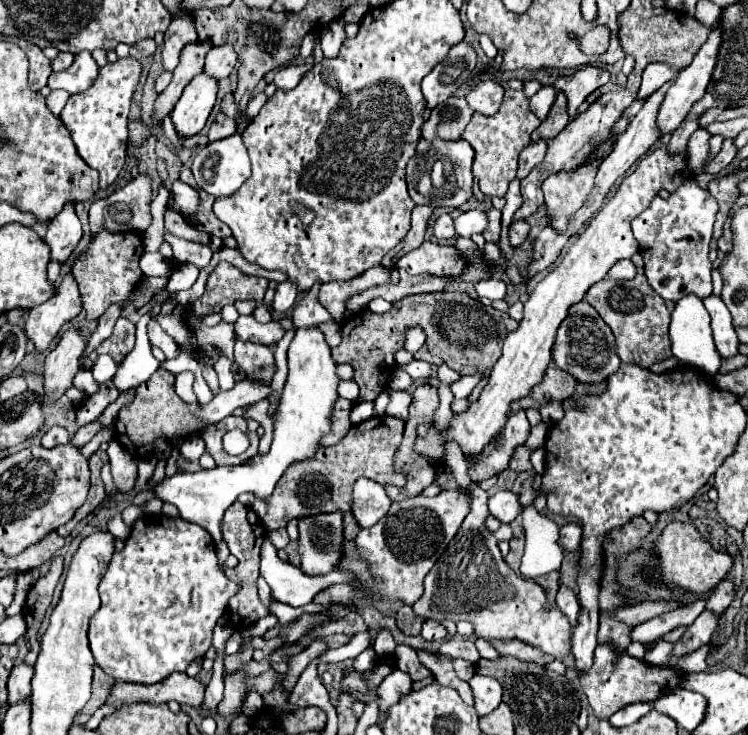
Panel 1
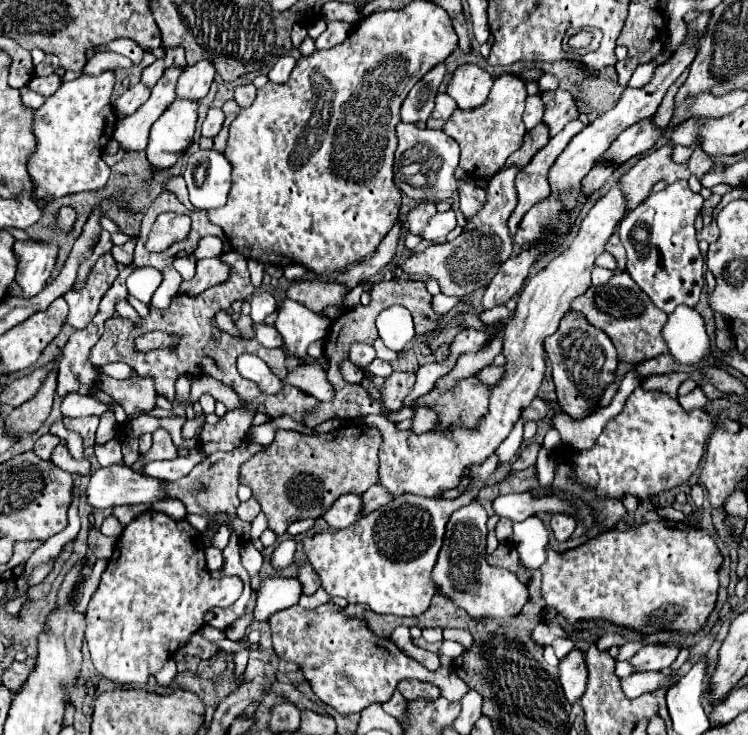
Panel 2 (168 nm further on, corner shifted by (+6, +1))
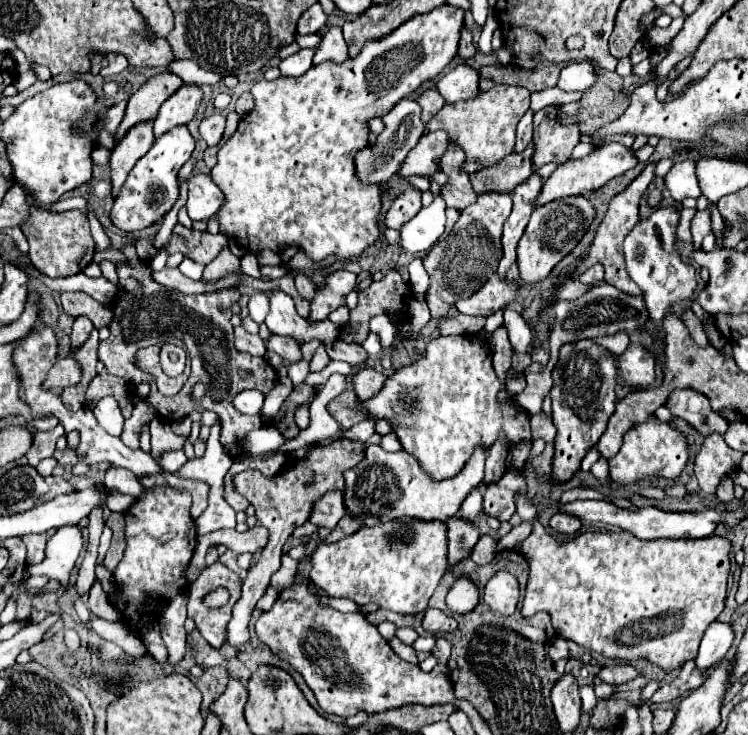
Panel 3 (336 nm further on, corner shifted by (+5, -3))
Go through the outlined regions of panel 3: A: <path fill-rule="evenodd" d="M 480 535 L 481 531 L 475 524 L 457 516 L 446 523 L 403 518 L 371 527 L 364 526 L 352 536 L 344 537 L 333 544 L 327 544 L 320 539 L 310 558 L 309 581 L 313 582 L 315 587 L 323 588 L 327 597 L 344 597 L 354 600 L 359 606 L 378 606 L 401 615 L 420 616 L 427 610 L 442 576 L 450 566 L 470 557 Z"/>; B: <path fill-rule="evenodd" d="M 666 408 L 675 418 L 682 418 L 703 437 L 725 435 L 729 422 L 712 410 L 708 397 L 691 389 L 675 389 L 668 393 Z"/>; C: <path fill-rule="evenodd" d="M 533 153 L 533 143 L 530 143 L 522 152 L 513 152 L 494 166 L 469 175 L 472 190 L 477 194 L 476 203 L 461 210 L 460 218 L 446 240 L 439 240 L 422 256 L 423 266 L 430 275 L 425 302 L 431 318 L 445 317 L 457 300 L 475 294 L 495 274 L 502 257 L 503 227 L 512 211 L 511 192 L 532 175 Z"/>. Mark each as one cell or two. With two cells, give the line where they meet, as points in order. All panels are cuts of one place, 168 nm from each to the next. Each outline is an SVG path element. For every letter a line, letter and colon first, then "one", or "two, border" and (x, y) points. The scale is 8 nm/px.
A: two, border (445, 523), (446, 560), (450, 565)
B: one
C: two, border (510, 193), (491, 191), (477, 195)

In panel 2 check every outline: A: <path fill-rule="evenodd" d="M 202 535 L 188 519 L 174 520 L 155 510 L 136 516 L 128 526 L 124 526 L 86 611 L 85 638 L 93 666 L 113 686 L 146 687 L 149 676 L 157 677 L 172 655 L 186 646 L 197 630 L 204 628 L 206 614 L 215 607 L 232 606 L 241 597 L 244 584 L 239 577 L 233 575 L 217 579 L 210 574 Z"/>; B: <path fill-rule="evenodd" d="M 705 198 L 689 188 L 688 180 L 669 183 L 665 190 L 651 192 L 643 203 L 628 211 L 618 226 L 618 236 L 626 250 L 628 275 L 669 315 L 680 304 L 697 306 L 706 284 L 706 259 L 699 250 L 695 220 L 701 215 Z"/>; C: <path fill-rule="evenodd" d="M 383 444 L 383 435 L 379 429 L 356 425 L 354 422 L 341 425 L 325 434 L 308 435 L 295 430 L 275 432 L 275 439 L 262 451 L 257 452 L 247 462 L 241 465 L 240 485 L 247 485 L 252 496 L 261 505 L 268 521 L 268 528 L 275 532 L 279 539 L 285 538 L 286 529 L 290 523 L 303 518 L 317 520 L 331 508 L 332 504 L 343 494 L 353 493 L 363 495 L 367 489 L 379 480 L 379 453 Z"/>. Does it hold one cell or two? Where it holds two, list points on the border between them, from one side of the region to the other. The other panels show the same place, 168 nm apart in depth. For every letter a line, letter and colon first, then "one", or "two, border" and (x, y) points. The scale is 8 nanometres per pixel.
A: one
B: one
C: one

